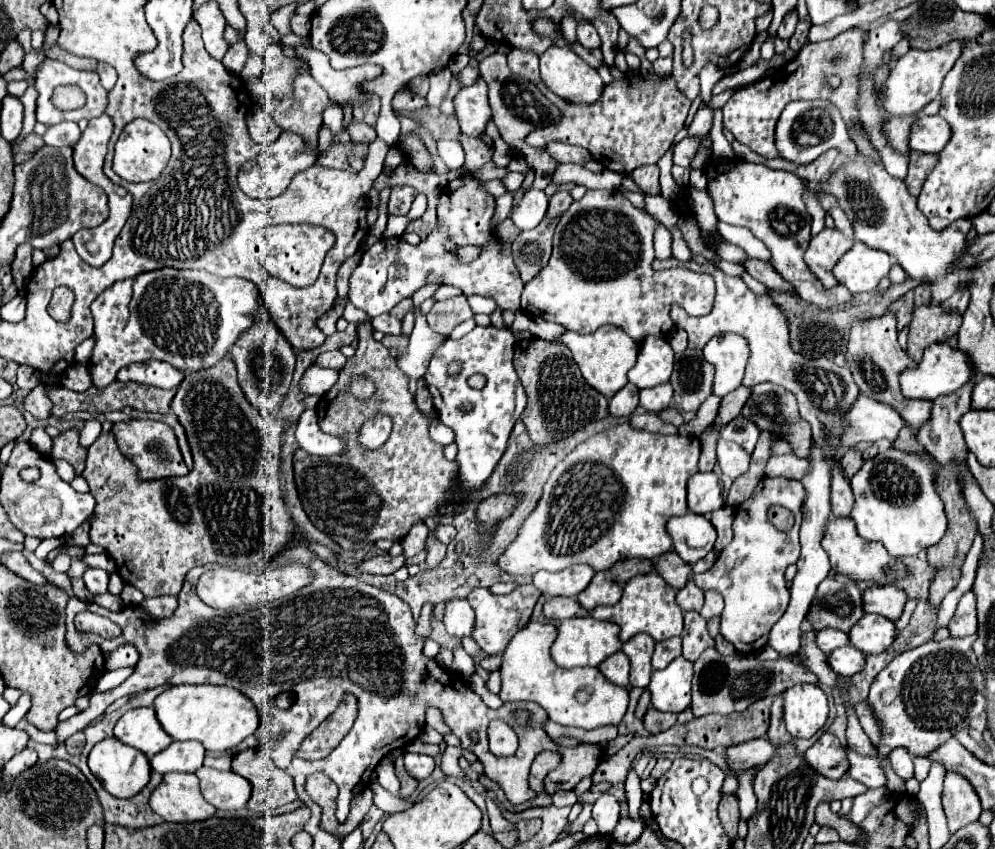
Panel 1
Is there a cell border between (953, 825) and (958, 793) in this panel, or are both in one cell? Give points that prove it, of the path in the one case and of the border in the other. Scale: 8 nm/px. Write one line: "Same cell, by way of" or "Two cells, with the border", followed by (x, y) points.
Same cell, by way of (955, 809)

